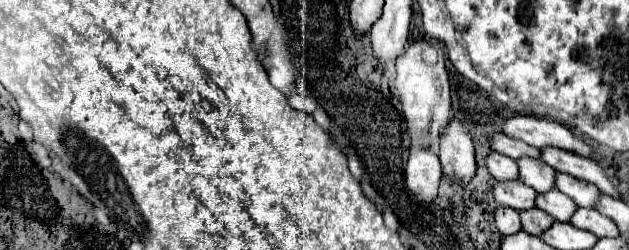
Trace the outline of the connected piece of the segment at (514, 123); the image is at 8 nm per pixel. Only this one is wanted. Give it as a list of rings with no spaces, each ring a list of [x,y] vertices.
[[[527,114],[511,116],[509,120],[503,122],[501,128],[507,136],[523,140],[535,148],[557,146],[557,148],[581,154],[585,158],[593,158],[591,146],[587,146],[579,136],[575,136],[563,124],[545,116],[527,116]]]

